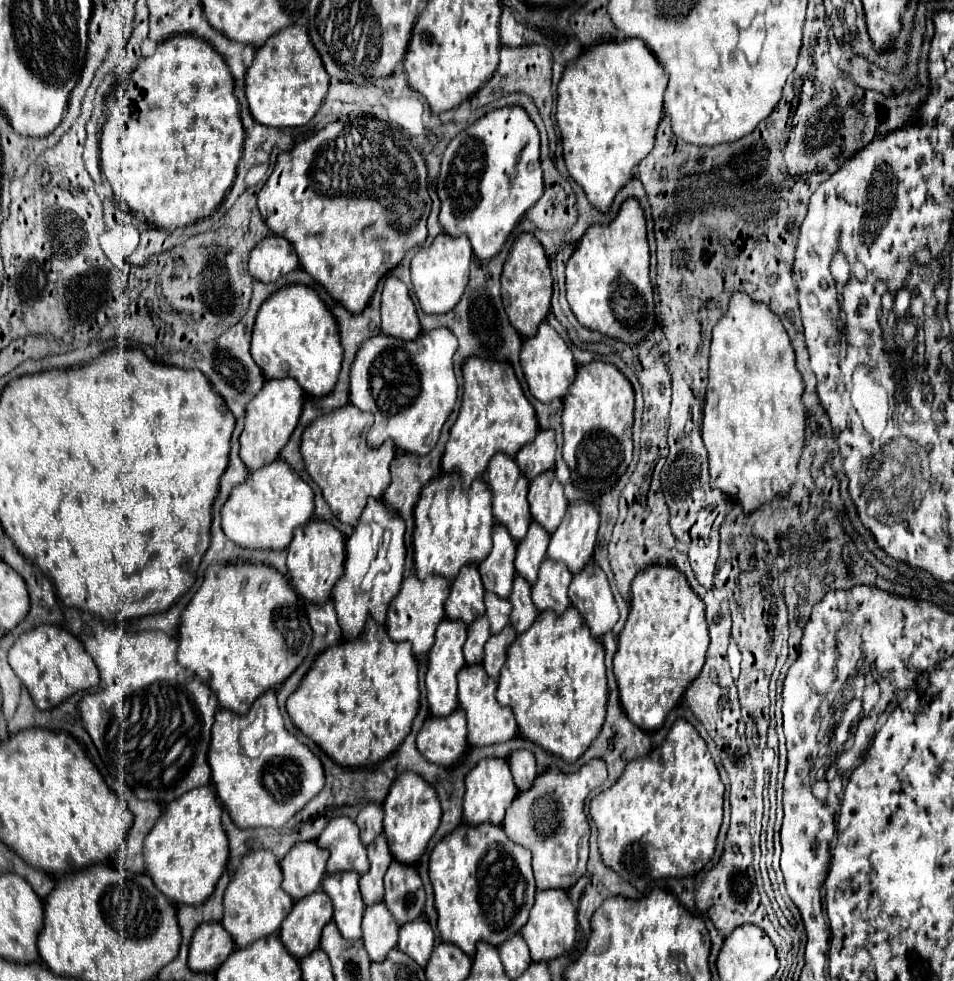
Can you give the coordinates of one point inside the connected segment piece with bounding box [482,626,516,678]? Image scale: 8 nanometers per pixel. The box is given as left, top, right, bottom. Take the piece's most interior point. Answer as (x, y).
(495, 652)

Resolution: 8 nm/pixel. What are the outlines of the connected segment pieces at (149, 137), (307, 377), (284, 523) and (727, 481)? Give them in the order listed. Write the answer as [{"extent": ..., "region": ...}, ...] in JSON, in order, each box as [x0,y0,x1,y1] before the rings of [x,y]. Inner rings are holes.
[{"extent":[100,34,244,230],"region":[[[176,34],[160,42],[156,54],[142,58],[128,80],[120,80],[112,88],[100,132],[100,168],[112,184],[114,196],[132,212],[154,226],[176,230],[210,216],[220,206],[236,178],[242,144],[244,128],[226,60],[206,40]]]},{"extent":[250,284,342,396],"region":[[[288,284],[262,302],[254,330],[250,352],[254,362],[268,378],[294,378],[310,396],[326,396],[334,390],[342,364],[342,346],[338,326],[330,310],[318,294],[302,284]]]},{"extent":[222,460,314,550],"region":[[[274,460],[264,468],[252,472],[242,484],[234,486],[226,504],[222,506],[224,534],[246,548],[284,550],[292,540],[296,526],[306,524],[314,512],[312,488],[292,470],[284,460]]]},{"extent":[702,292,806,512],"region":[[[732,292],[728,310],[712,332],[702,440],[708,450],[712,488],[738,498],[744,512],[770,502],[776,494],[786,494],[796,480],[796,462],[802,454],[806,422],[802,394],[804,382],[794,366],[794,348],[780,318],[746,292]]]}]

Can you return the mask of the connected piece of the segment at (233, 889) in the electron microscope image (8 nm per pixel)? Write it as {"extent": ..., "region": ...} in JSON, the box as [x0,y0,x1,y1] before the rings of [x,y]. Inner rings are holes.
{"extent":[222,850,294,948],"region":[[[254,850],[244,854],[234,878],[224,892],[222,904],[222,926],[232,936],[236,948],[246,948],[254,940],[274,934],[294,904],[294,900],[282,890],[282,872],[276,856],[270,850]]]}

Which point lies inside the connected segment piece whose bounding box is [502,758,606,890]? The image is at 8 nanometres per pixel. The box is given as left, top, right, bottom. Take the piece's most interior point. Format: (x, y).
(549, 820)

